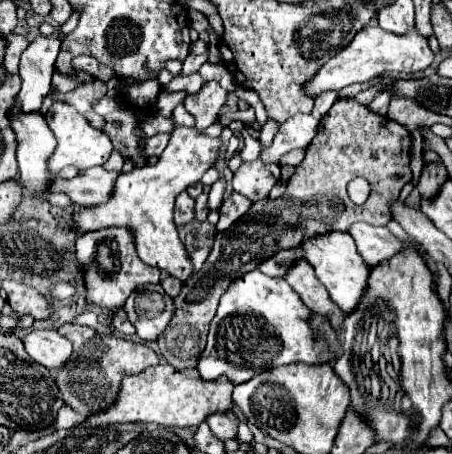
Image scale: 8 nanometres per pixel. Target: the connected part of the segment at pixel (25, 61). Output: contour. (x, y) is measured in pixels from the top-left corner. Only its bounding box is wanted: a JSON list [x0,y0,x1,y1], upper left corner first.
[16,36,60,112]

